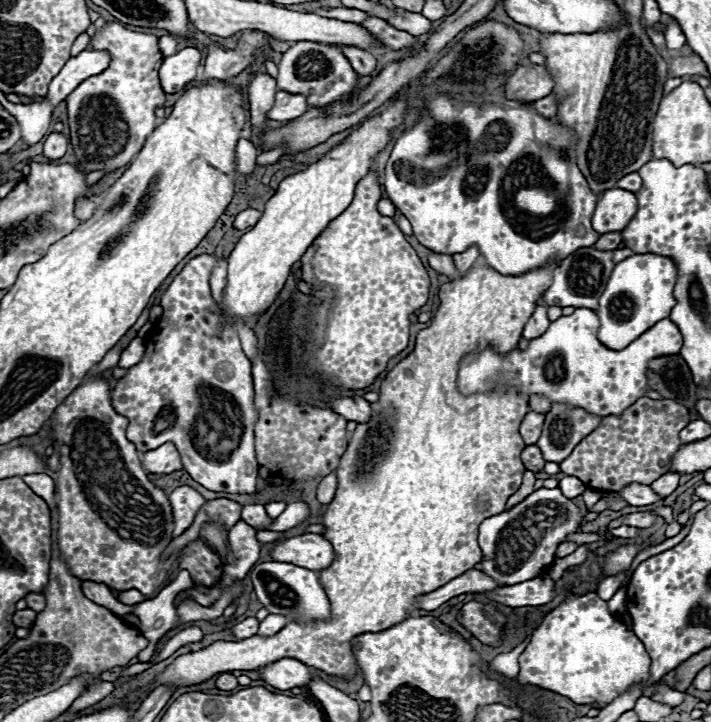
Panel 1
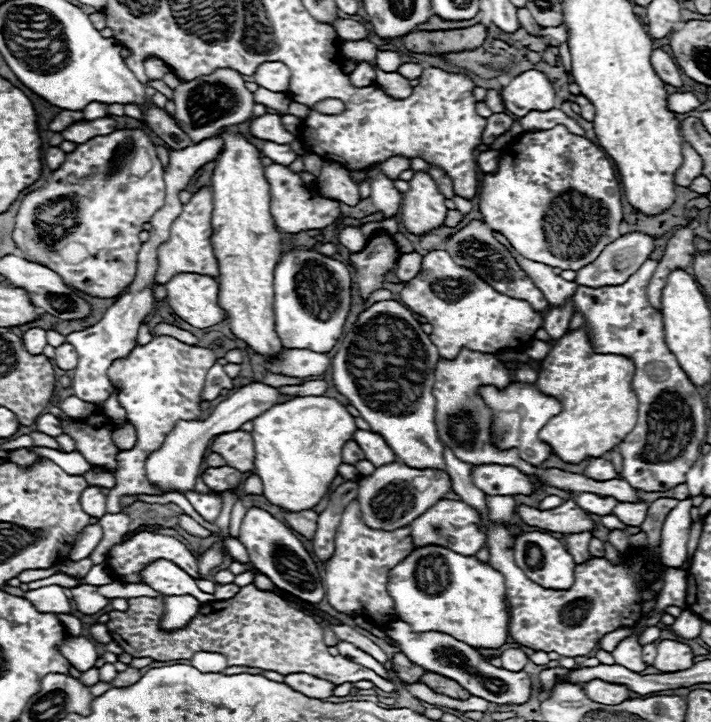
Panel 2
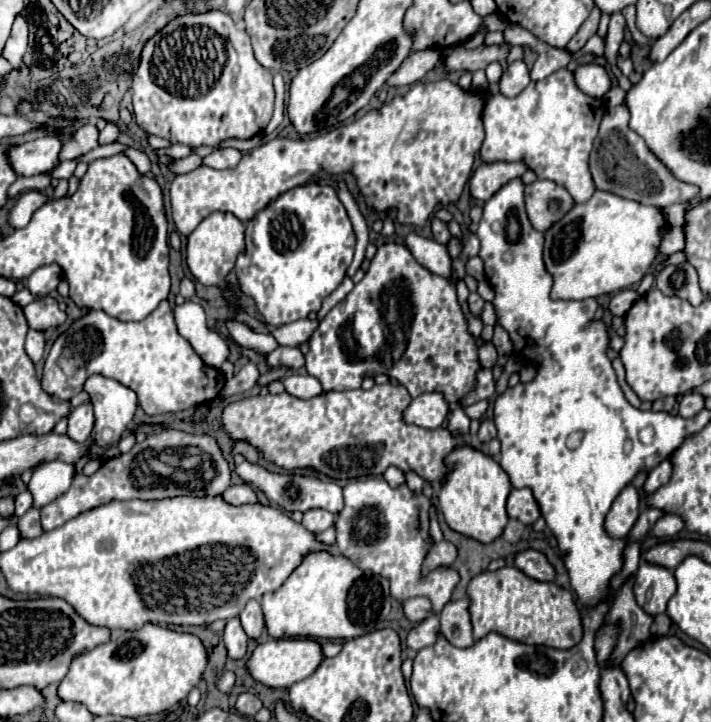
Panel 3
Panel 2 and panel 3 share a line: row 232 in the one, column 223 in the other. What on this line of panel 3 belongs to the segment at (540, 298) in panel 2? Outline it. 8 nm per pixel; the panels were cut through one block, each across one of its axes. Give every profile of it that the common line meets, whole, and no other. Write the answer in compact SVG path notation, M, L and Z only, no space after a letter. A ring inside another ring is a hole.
M166 430L134 444L130 452L110 460L102 460L92 476L76 474L66 494L42 508L42 530L54 530L74 516L104 506L112 500L156 500L176 496L220 496L230 486L230 468L216 438L206 434L188 434L182 430Z

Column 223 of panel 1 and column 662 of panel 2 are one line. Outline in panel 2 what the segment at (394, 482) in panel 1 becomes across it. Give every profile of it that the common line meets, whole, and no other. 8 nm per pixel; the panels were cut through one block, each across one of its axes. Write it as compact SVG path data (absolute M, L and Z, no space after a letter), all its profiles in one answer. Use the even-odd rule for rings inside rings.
M662 640L658 642L658 654L654 660L654 668L660 672L678 672L678 670L688 670L694 666L694 654L690 646L674 642L674 640Z

